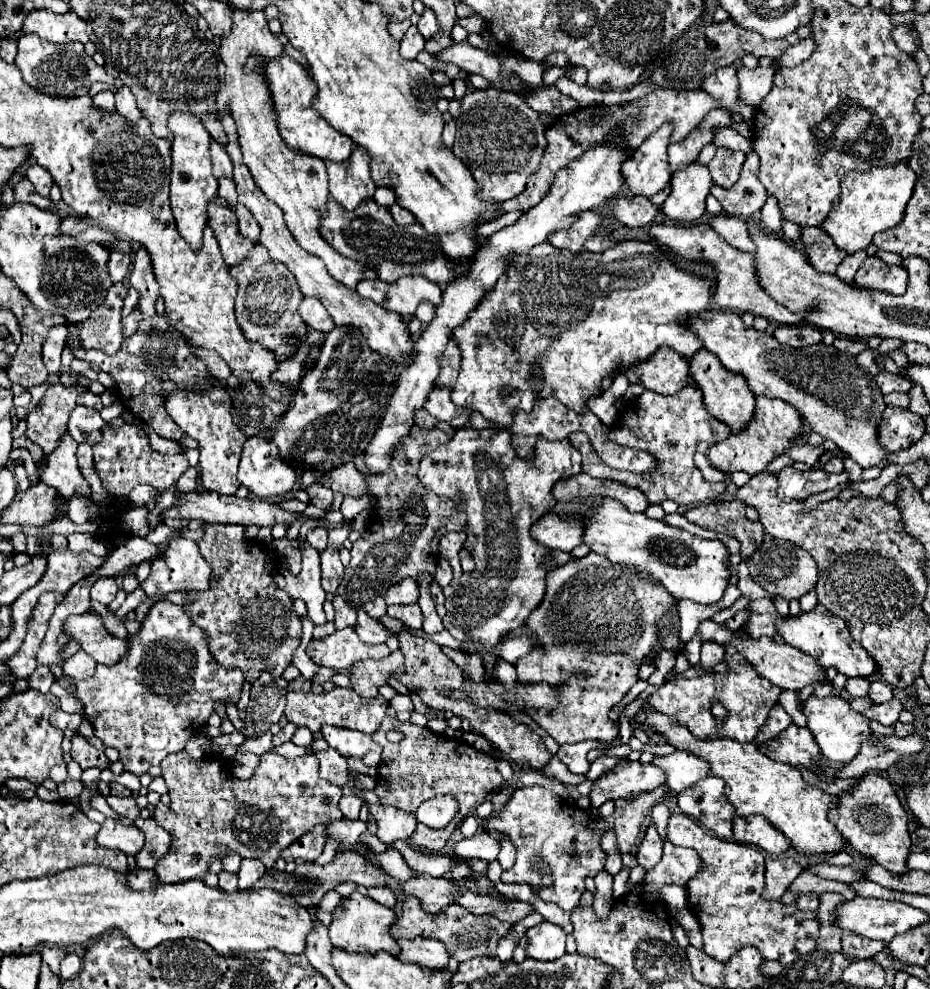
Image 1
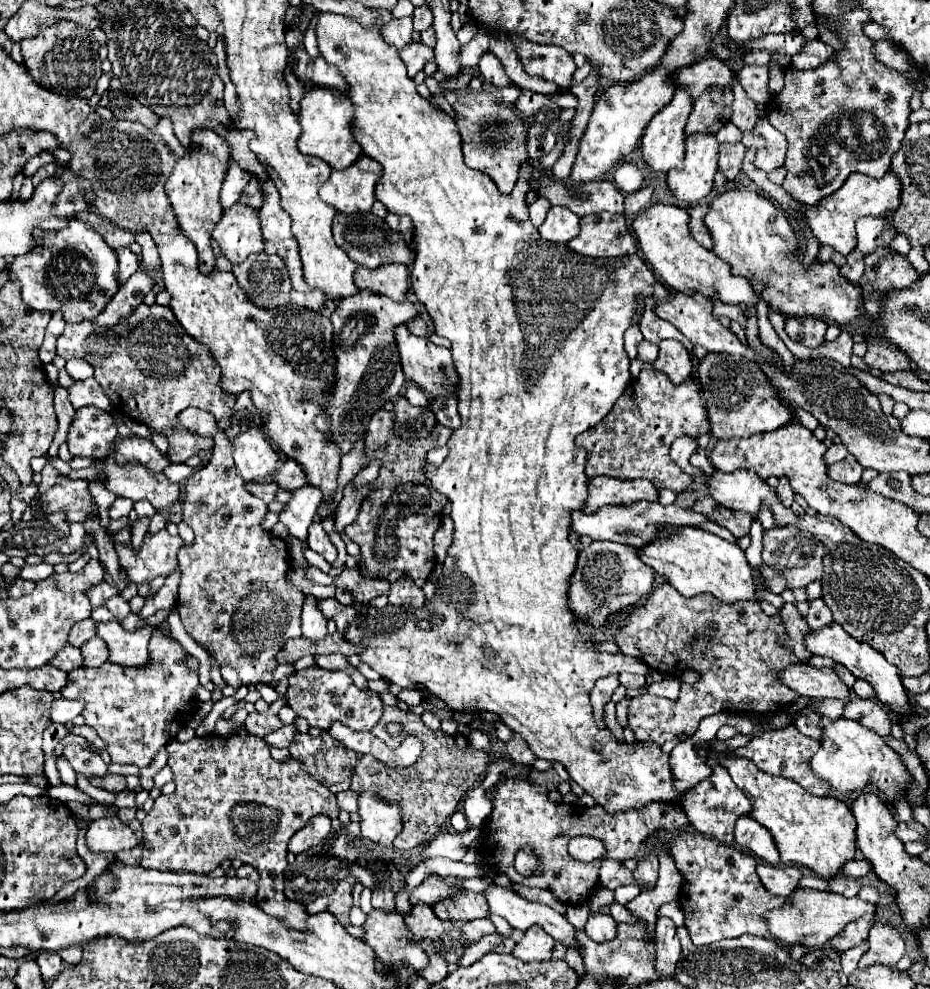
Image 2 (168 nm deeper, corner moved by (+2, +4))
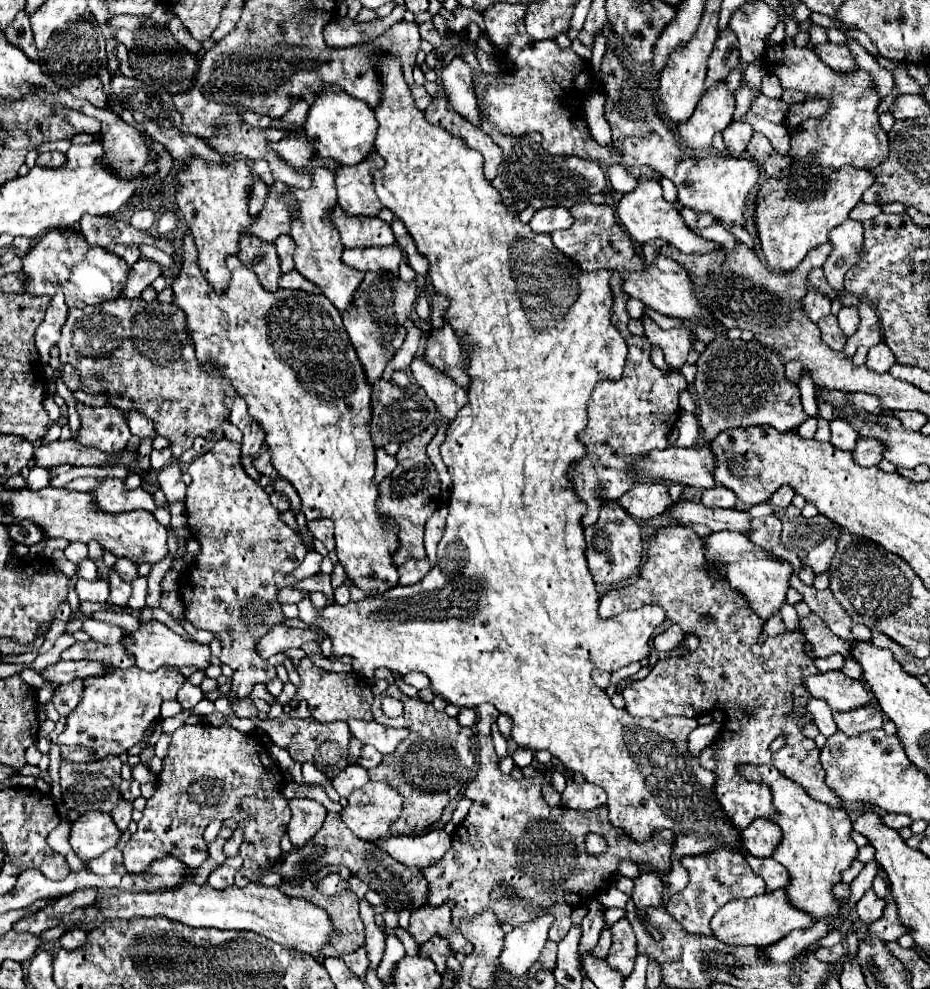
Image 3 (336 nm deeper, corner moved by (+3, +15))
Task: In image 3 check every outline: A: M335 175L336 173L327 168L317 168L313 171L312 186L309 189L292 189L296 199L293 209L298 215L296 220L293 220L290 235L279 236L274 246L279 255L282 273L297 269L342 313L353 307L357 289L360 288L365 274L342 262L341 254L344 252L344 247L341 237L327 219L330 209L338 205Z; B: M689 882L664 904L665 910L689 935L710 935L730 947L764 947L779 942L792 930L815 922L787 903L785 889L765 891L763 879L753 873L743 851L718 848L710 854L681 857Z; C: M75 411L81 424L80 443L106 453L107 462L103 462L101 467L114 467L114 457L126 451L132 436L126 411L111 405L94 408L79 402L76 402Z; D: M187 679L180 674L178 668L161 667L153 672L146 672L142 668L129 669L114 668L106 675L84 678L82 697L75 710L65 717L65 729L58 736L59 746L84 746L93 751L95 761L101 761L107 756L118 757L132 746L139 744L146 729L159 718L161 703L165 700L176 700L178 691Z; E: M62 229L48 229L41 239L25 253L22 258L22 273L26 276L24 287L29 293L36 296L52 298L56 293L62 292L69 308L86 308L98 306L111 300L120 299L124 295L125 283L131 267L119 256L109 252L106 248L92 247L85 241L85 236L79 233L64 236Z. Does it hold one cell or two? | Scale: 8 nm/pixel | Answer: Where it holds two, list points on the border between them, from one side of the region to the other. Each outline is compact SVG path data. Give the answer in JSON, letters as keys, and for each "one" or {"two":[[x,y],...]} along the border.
{"A":{"two":[[290,234],[295,245],[292,254],[295,268]]},"B":{"two":[[766,893],[731,899],[725,903],[709,920],[708,926],[711,933]]},"C":"one","D":"one","E":"one"}

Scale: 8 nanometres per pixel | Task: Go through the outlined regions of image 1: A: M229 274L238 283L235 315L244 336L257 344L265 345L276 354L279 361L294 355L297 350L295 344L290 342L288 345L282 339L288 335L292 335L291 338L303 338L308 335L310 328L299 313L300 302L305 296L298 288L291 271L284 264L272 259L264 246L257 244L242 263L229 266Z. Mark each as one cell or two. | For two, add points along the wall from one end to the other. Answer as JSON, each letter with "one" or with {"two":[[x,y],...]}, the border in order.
{"A":"one"}

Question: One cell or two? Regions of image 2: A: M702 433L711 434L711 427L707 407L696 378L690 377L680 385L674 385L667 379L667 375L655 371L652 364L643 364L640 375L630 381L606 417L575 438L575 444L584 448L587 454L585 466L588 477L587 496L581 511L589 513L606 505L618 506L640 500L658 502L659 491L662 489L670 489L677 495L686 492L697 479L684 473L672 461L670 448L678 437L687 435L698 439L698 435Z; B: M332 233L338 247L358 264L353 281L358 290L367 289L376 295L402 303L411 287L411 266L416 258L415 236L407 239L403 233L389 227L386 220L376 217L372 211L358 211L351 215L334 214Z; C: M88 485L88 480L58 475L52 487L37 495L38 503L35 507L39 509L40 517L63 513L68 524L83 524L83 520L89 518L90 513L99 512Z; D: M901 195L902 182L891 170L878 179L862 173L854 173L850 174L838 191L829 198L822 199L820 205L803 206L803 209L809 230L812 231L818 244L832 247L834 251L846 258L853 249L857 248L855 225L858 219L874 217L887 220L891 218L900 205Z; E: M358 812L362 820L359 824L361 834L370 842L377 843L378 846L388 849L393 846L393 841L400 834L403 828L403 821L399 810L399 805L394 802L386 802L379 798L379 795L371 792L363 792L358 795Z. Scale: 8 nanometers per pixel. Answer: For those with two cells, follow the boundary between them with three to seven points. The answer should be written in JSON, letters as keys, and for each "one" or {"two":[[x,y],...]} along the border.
{"A":{"two":[[588,478],[599,474],[616,478],[643,478],[649,480],[658,491]]},"B":{"two":[[358,266],[362,265],[373,269],[382,265],[400,263],[409,268]]},"C":"one","D":"one","E":"one"}

